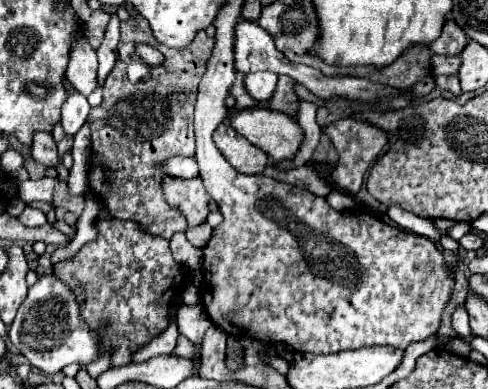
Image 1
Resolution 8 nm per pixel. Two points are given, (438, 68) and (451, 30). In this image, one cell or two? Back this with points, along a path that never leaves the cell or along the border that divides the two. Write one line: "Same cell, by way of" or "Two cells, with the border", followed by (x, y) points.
Two cells, with the border (432, 53), (436, 55), (445, 55), (446, 57), (461, 56)

